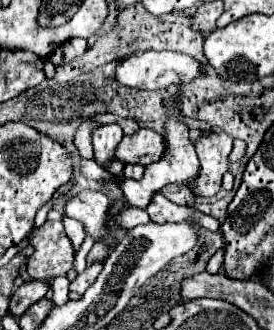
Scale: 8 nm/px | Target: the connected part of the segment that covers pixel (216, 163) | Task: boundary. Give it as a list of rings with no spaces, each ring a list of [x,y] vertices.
[[[211,133],[195,143],[195,151],[201,163],[197,181],[193,183],[193,193],[211,197],[221,189],[221,177],[229,165],[229,153],[233,149],[233,139],[227,133]]]

